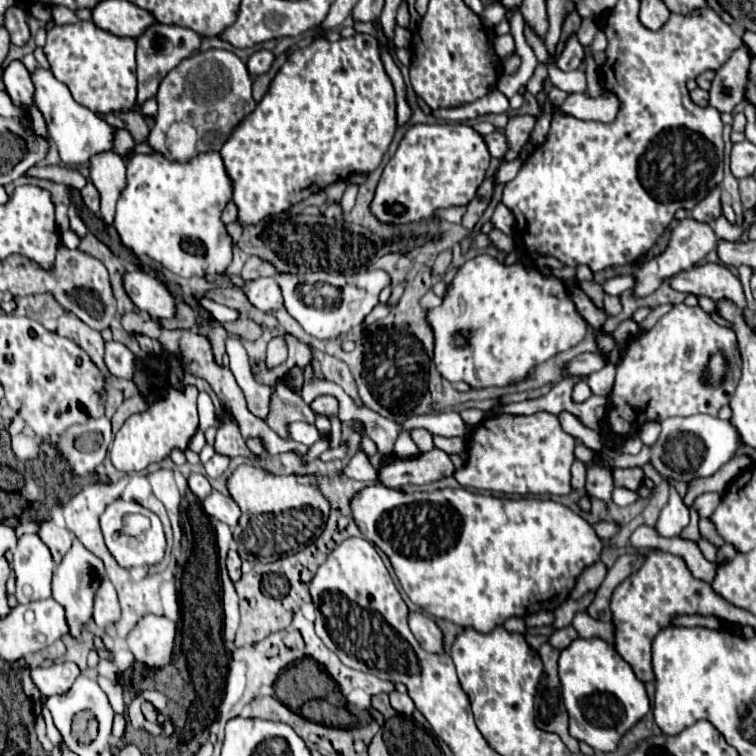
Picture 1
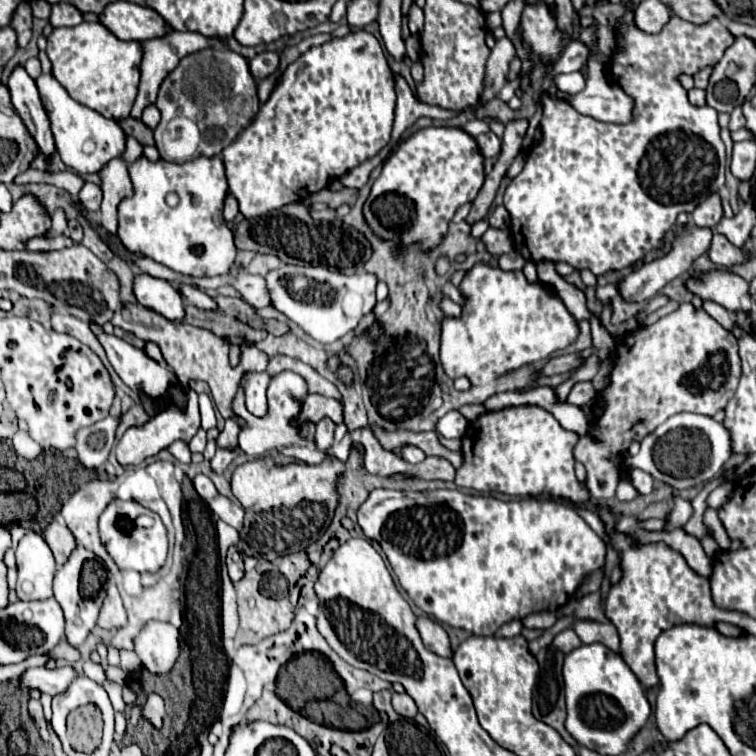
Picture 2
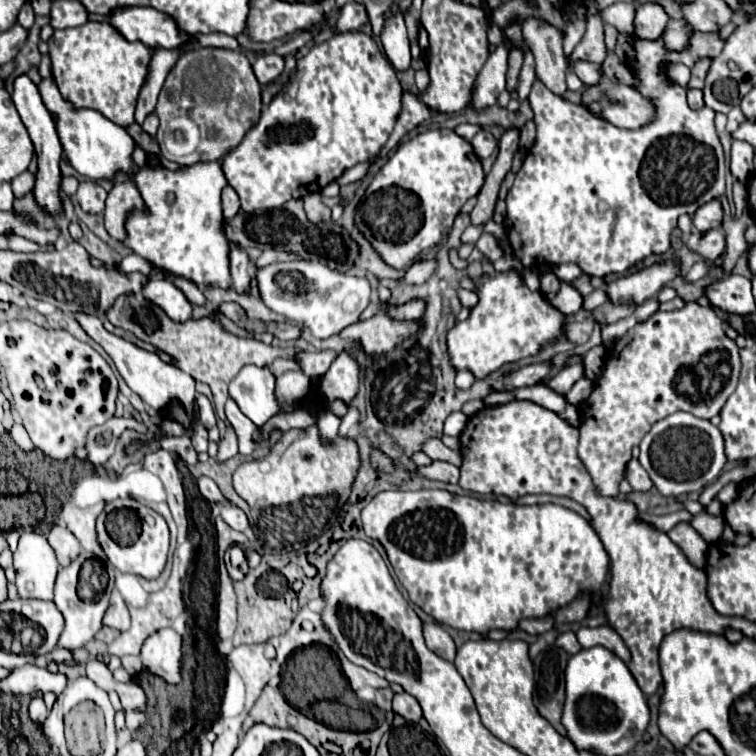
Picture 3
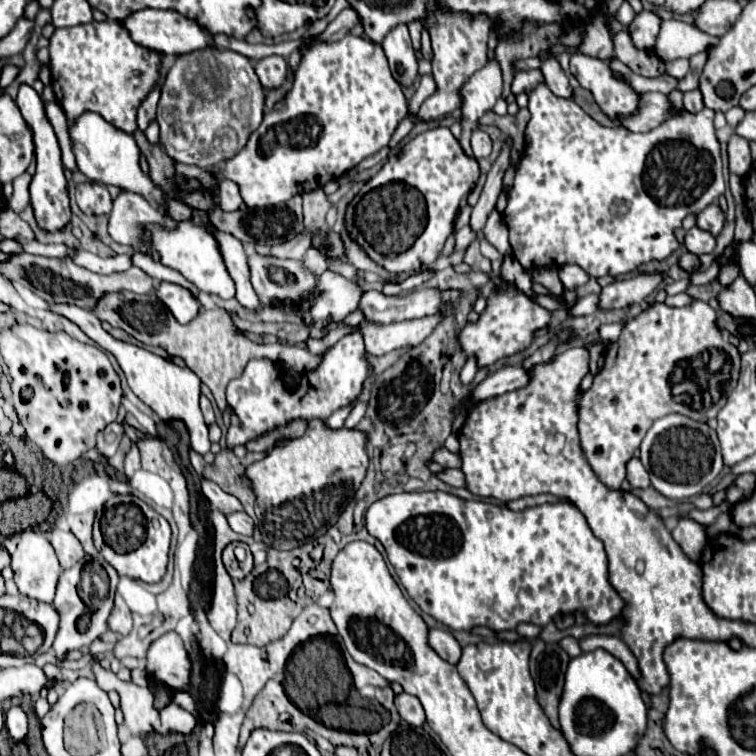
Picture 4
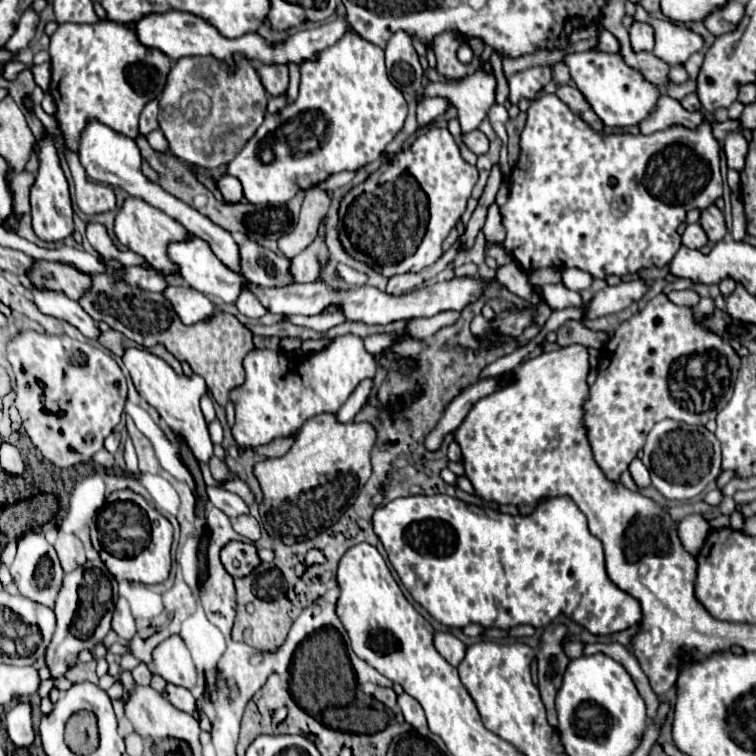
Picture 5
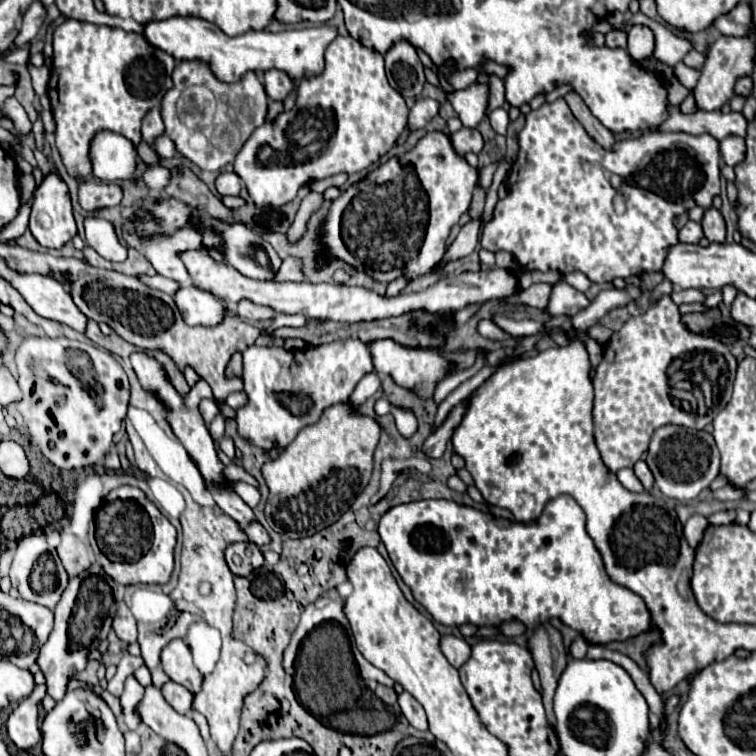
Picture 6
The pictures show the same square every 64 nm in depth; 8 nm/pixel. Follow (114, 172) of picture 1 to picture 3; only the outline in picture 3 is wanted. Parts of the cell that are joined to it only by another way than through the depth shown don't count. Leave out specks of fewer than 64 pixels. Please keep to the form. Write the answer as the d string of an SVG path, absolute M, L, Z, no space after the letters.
M116 172L104 210L104 226L116 240L122 240L122 234L126 234L122 222L126 222L126 210L130 210L130 206L138 206L138 190L126 174Z

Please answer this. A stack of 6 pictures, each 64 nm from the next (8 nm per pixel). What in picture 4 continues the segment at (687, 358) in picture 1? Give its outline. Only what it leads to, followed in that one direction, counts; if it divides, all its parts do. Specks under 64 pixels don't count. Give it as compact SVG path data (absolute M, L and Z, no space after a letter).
M694 300L684 308L654 304L640 316L628 320L618 342L614 342L606 350L604 368L594 376L592 388L586 390L580 398L578 430L580 446L590 468L610 490L620 490L620 484L626 478L626 464L632 458L634 450L640 446L646 430L654 424L654 420L678 412L686 414L688 418L706 422L710 418L716 418L718 410L726 404L726 398L738 380L740 352L734 344L722 340L722 332L716 320L718 312L700 300Z

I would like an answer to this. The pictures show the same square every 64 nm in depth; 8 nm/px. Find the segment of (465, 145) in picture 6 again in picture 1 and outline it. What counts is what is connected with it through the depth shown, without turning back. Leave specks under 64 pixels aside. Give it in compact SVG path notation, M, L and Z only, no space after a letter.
M494 132L494 134L488 134L488 136L484 136L484 140L486 140L486 144L488 144L488 150L490 150L490 154L494 156L494 158L498 158L498 160L504 160L504 156L506 156L506 152L508 152L508 140L506 140L506 134L502 134L502 132Z

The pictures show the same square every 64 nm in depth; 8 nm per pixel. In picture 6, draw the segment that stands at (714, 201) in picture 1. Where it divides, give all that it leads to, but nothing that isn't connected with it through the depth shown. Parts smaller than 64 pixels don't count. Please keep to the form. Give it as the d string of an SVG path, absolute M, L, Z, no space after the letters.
M714 206L706 208L704 218L702 218L702 228L704 228L704 236L708 238L708 242L724 242L726 238L724 218Z

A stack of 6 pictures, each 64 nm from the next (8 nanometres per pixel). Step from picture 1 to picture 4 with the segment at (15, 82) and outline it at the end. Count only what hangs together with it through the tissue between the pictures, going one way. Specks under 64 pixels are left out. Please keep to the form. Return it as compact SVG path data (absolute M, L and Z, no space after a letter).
M20 84L16 104L18 104L28 128L32 130L34 148L36 148L38 166L36 166L36 174L34 174L32 184L30 184L30 196L32 196L32 206L34 206L36 220L46 230L60 230L70 222L70 204L68 204L68 190L66 190L66 178L64 178L64 166L62 166L62 158L60 158L58 138L54 134L54 128L52 128L50 120L46 118L44 102L32 86Z

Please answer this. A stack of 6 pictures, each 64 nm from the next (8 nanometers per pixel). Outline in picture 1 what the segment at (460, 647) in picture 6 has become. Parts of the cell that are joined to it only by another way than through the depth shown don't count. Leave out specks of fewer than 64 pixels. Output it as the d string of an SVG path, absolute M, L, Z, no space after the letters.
M410 612L408 614L408 626L410 626L412 634L416 636L418 644L426 652L436 652L436 654L442 652L442 632L434 624L432 618L428 618L422 612Z

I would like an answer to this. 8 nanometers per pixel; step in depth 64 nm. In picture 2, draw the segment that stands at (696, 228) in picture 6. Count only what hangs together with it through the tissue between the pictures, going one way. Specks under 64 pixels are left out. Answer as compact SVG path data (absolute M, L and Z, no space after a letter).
M714 234L708 256L714 264L718 264L722 268L730 268L734 264L744 264L748 260L748 252L744 252L744 248L738 248L732 242L728 242L726 236L722 236L722 234Z

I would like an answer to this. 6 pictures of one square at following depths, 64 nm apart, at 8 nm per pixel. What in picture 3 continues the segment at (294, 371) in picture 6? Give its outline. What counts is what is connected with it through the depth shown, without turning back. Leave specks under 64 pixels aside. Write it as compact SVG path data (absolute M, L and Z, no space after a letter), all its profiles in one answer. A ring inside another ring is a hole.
M358 348L346 350L342 352L334 364L330 366L330 370L322 376L318 390L322 392L322 398L326 402L332 402L336 398L342 398L346 404L356 396L358 392L358 364L356 360L350 356L350 352L356 352ZM244 366L230 384L230 396L258 426L264 426L274 414L280 412L274 398L274 376L268 368ZM230 428L230 430L224 434L224 438L218 442L218 456L216 456L216 460L218 460L218 462L226 462L228 458L234 458L236 454L238 454L238 442L236 442L234 430Z

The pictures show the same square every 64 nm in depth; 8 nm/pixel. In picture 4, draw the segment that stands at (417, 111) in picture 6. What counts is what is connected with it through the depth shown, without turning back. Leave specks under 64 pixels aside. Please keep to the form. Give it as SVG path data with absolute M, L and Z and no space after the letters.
M438 4L436 12L430 14L424 20L424 24L432 38L432 50L434 50L432 76L436 82L436 92L422 102L418 116L420 116L420 120L430 120L430 118L448 116L456 108L462 106L460 90L462 90L464 82L488 62L486 42L488 42L488 32L492 28L492 22L486 14L470 16L470 14L462 14L462 12L450 12L448 8Z

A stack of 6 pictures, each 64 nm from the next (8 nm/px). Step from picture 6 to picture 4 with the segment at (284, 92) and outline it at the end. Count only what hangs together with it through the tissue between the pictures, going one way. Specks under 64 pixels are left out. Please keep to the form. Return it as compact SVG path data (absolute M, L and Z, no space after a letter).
M268 56L256 62L256 74L264 88L278 88L286 80L286 60L282 56Z

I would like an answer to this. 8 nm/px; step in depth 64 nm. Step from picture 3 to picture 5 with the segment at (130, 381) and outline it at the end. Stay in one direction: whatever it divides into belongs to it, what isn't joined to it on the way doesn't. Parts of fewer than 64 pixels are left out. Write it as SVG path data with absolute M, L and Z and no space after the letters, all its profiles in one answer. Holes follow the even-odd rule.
M28 286L28 290L32 290L34 300L36 300L40 312L50 314L50 316L60 318L60 320L66 320L66 322L70 322L72 326L76 326L86 338L98 340L98 336L100 336L98 322L94 322L92 316L86 314L78 302L74 302L74 300L66 298L64 294L58 294L58 292L54 292L54 290L40 292L40 290L36 290L34 286ZM126 348L126 352L122 354L122 362L130 372L130 378L138 390L138 394L158 410L160 418L164 424L168 424L176 434L180 434L186 444L190 446L190 450L194 452L196 460L200 462L208 462L212 456L212 440L208 434L208 426L206 420L202 416L200 410L200 396L206 394L206 382L202 376L198 374L176 374L162 358L150 354L144 348Z

